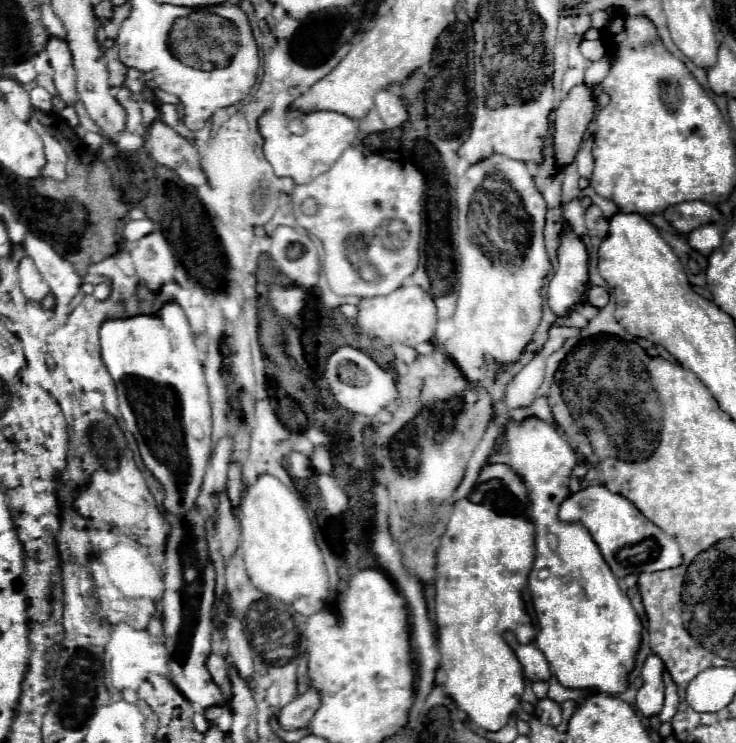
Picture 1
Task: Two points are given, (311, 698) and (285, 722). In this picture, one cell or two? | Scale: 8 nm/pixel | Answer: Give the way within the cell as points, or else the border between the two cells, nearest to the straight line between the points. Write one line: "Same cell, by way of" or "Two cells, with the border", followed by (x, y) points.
Same cell, by way of (286, 720)

